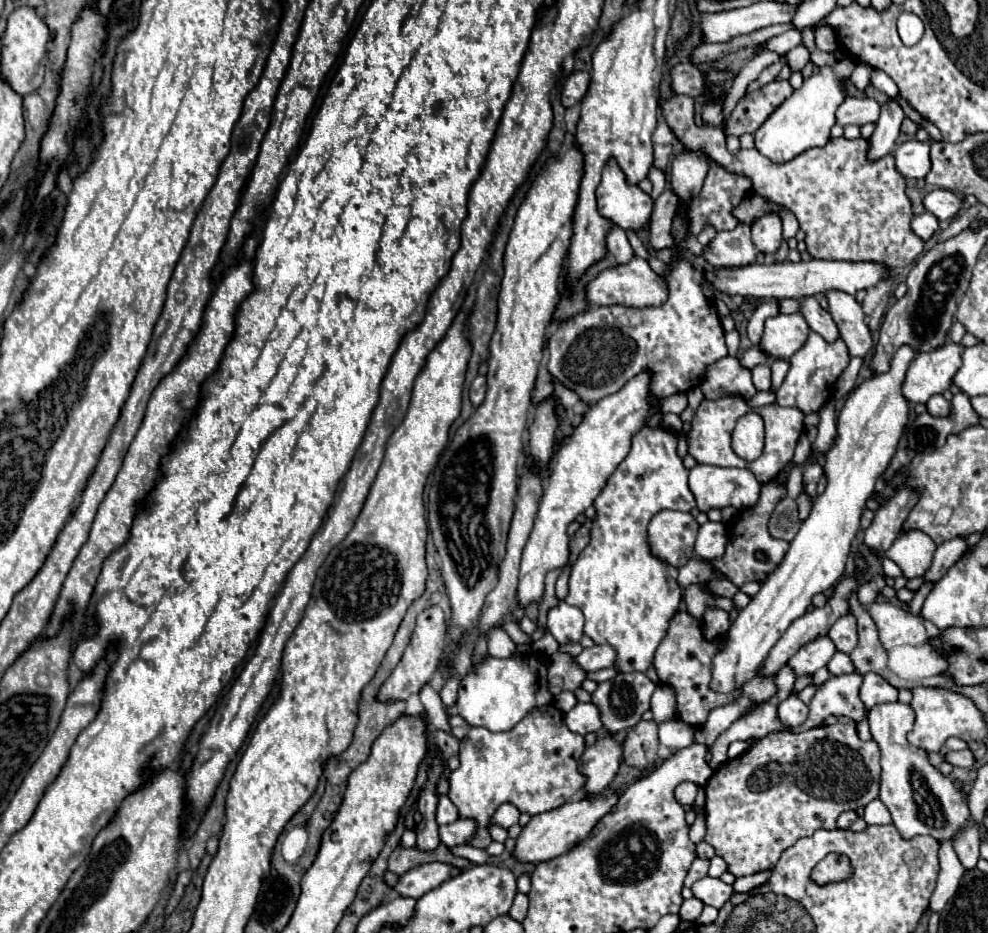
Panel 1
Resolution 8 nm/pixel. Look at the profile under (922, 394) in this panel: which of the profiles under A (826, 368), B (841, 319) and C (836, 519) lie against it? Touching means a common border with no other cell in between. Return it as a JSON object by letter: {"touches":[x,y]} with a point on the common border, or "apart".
{"A":"apart","B":"apart","C":{"touches":[903,380]}}

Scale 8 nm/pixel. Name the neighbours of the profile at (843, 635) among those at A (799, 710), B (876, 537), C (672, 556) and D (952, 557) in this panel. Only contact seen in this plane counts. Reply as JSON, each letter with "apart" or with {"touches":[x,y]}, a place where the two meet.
{"A":"apart","B":"apart","C":"apart","D":"apart"}

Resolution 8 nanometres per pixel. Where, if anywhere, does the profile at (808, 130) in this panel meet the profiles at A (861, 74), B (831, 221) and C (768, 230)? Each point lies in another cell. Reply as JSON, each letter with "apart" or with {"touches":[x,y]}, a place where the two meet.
{"A":{"touches":[853,70]},"B":{"touches":[787,160]},"C":"apart"}

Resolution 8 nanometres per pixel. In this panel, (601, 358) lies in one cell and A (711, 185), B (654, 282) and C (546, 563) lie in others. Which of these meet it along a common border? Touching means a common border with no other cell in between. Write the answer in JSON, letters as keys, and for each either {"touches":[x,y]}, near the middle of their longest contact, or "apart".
{"A":{"touches":[693,198]},"B":{"touches":[637,306]},"C":{"touches":[626,383]}}

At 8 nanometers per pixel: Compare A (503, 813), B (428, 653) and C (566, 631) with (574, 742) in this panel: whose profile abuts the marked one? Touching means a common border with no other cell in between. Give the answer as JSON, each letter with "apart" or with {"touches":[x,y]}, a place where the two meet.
{"A":{"touches":[501,804]},"B":"apart","C":"apart"}

